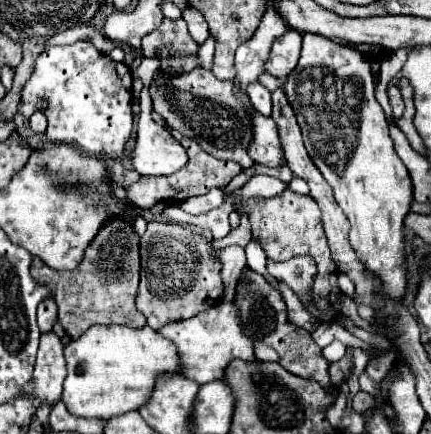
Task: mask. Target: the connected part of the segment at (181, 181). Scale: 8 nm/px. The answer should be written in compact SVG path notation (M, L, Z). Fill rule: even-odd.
M172 131L172 135L182 143L182 147L186 147L188 151L188 157L190 161L186 163L184 169L176 171L174 175L157 176L157 177L141 177L138 183L132 183L126 187L126 195L128 195L128 201L134 203L136 207L140 209L150 209L154 203L160 203L160 201L186 201L190 197L198 197L198 195L204 195L208 193L212 187L224 187L230 183L230 179L234 175L238 175L242 171L242 167L234 161L220 161L220 159L214 159L212 155L208 155L202 147L198 147L198 143L194 139L188 139L184 135L180 135L178 131Z

